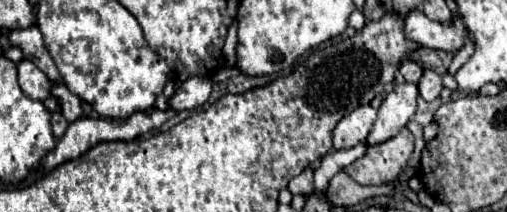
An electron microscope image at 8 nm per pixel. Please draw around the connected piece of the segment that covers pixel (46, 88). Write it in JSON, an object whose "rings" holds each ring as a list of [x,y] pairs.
{"rings":[[[27,59],[19,61],[17,75],[19,75],[19,87],[29,99],[43,101],[51,95],[51,81],[39,67],[35,67],[35,63],[31,63]]]}

